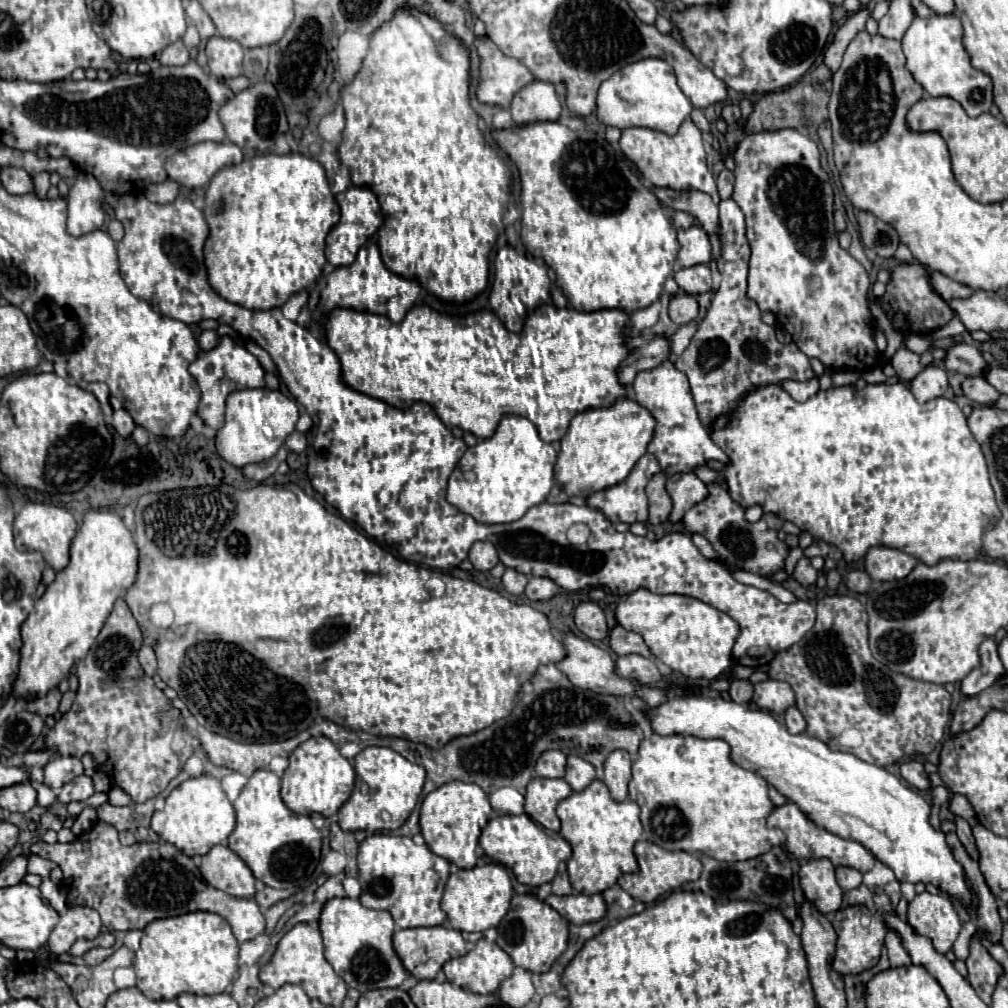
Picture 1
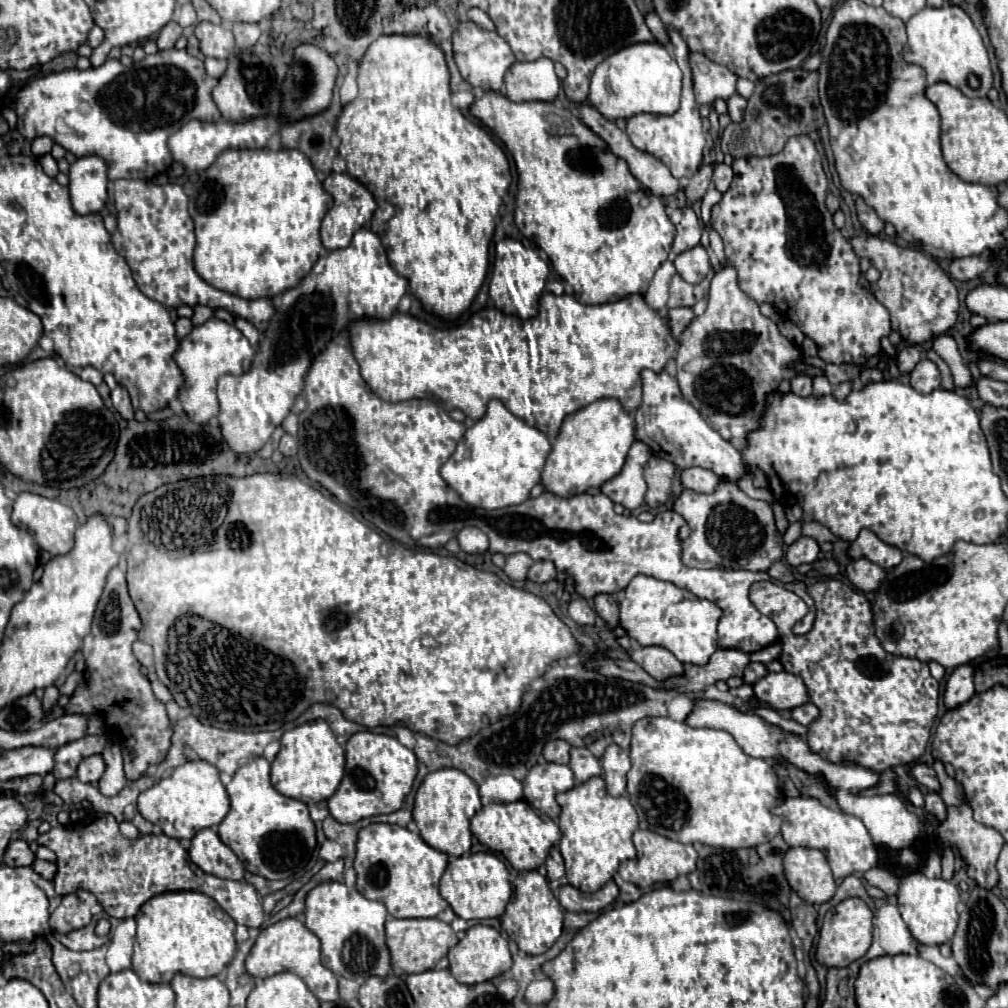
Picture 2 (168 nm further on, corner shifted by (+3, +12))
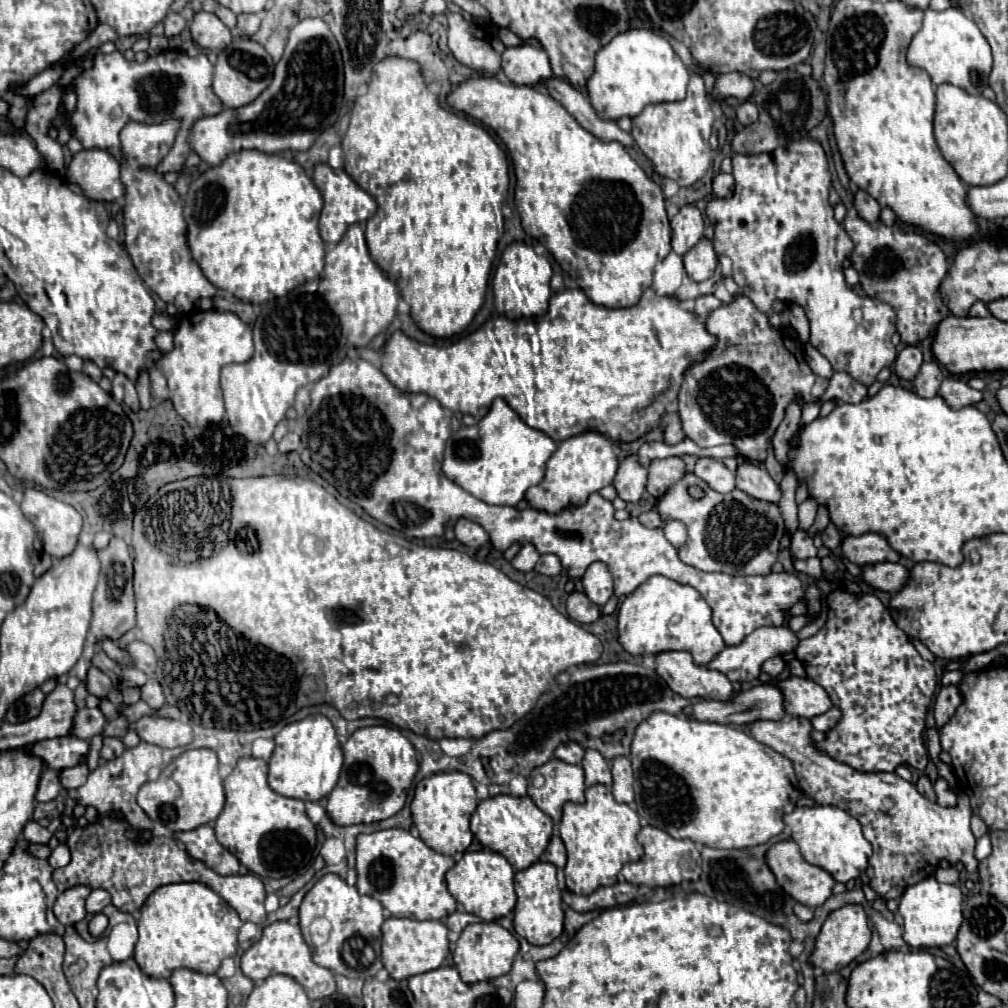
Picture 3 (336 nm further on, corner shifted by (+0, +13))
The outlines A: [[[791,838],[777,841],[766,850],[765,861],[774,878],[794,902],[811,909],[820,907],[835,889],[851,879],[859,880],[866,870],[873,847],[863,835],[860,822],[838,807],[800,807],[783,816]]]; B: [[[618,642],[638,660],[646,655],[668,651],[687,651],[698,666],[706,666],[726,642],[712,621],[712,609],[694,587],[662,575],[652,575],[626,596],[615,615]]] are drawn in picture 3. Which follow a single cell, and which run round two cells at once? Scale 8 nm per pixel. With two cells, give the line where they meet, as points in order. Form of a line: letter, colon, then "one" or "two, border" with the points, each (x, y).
A: two, border (792, 838), (800, 854), (811, 864), (823, 868), (836, 885)
B: one

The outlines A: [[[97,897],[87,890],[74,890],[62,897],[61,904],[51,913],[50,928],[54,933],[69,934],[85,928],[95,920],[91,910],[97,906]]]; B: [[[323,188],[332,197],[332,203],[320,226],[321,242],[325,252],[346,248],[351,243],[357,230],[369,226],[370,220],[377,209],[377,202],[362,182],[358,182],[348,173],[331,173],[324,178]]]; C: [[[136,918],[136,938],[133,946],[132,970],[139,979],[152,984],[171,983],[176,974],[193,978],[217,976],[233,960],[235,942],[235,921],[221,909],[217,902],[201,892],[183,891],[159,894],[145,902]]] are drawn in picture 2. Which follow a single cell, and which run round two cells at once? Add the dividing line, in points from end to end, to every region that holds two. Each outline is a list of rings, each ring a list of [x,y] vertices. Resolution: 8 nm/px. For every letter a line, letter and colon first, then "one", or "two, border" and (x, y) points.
A: one
B: one
C: one

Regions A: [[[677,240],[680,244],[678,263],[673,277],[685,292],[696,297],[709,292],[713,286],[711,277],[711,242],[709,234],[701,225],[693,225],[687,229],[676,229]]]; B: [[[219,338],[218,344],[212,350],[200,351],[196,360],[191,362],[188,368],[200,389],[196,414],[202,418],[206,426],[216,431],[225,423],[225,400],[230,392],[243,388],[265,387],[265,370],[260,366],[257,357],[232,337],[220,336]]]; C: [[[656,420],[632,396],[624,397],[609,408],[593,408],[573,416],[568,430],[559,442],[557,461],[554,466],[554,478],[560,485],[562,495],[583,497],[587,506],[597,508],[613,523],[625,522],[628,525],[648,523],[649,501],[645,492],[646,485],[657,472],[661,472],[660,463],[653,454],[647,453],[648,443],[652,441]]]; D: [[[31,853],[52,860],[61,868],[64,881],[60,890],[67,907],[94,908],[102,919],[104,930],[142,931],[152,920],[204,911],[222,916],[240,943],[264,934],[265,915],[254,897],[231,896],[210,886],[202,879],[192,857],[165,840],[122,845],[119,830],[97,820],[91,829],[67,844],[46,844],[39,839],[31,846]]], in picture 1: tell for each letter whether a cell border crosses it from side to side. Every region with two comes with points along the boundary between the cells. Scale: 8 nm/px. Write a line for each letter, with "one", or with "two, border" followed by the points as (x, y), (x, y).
A: two, border (708, 265), (706, 263), (696, 263), (678, 268)
B: one
C: two, border (646, 453), (635, 462), (627, 475), (618, 483), (594, 491), (587, 499)
D: one

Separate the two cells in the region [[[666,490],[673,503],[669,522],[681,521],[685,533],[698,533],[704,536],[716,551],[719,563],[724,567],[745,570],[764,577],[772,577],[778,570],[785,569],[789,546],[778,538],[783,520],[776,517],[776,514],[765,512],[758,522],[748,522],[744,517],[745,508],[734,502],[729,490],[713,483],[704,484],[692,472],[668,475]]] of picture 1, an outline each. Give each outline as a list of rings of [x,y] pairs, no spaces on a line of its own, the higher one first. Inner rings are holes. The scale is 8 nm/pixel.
[[[692,472],[668,475],[666,490],[673,503],[669,517],[669,522],[671,523],[682,521],[684,514],[686,514],[692,506],[703,502],[709,493],[707,484],[704,484],[704,482]]]
[[[713,483],[707,487],[707,498],[692,506],[682,518],[685,533],[704,536],[716,551],[719,563],[729,569],[745,570],[764,577],[772,577],[778,570],[785,569],[789,546],[778,538],[783,520],[776,517],[776,514],[765,512],[758,522],[748,522],[744,517],[745,508],[734,502],[729,490]]]

